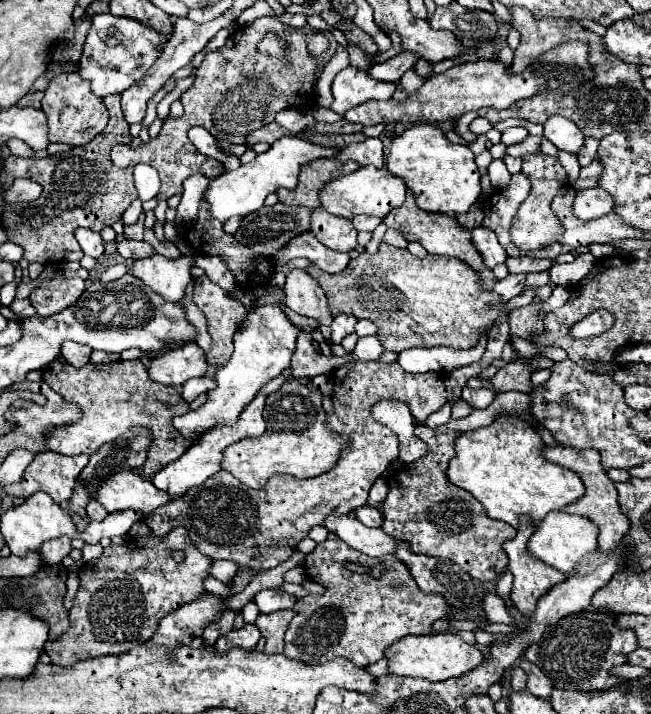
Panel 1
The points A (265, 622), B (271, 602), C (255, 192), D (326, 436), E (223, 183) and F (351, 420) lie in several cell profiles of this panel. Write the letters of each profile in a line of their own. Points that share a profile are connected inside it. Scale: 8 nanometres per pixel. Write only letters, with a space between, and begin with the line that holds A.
A
B
C E
D
F

